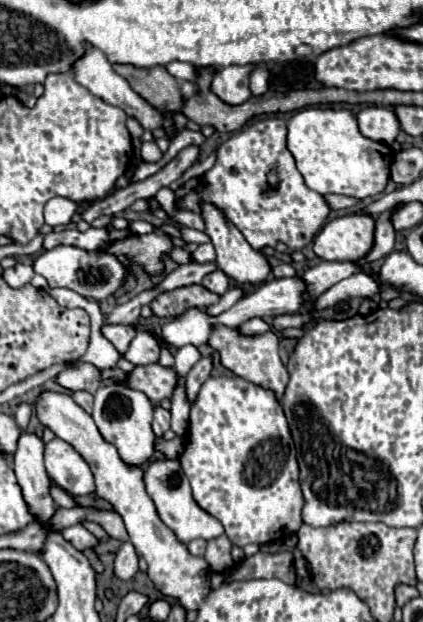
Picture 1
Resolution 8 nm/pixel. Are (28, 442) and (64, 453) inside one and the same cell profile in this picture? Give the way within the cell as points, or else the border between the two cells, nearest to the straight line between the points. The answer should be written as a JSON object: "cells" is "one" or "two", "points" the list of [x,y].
{"cells":"two","points":[[45,444],[44,465],[47,474],[49,475],[49,478],[54,482],[54,485]]}

